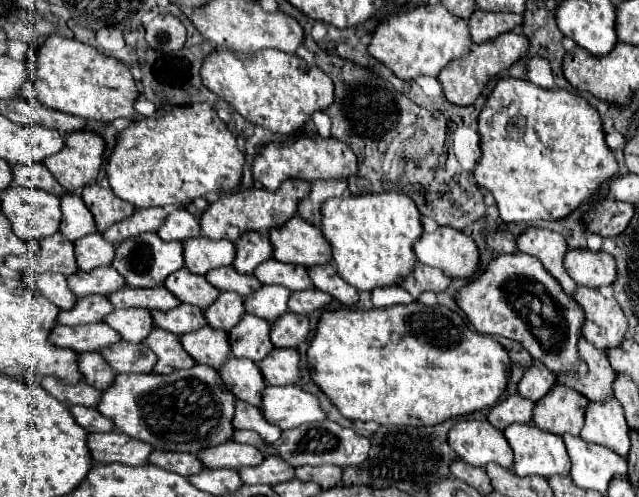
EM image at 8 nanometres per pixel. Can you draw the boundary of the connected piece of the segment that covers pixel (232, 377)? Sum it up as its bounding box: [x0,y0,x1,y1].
[218,357,266,407]

